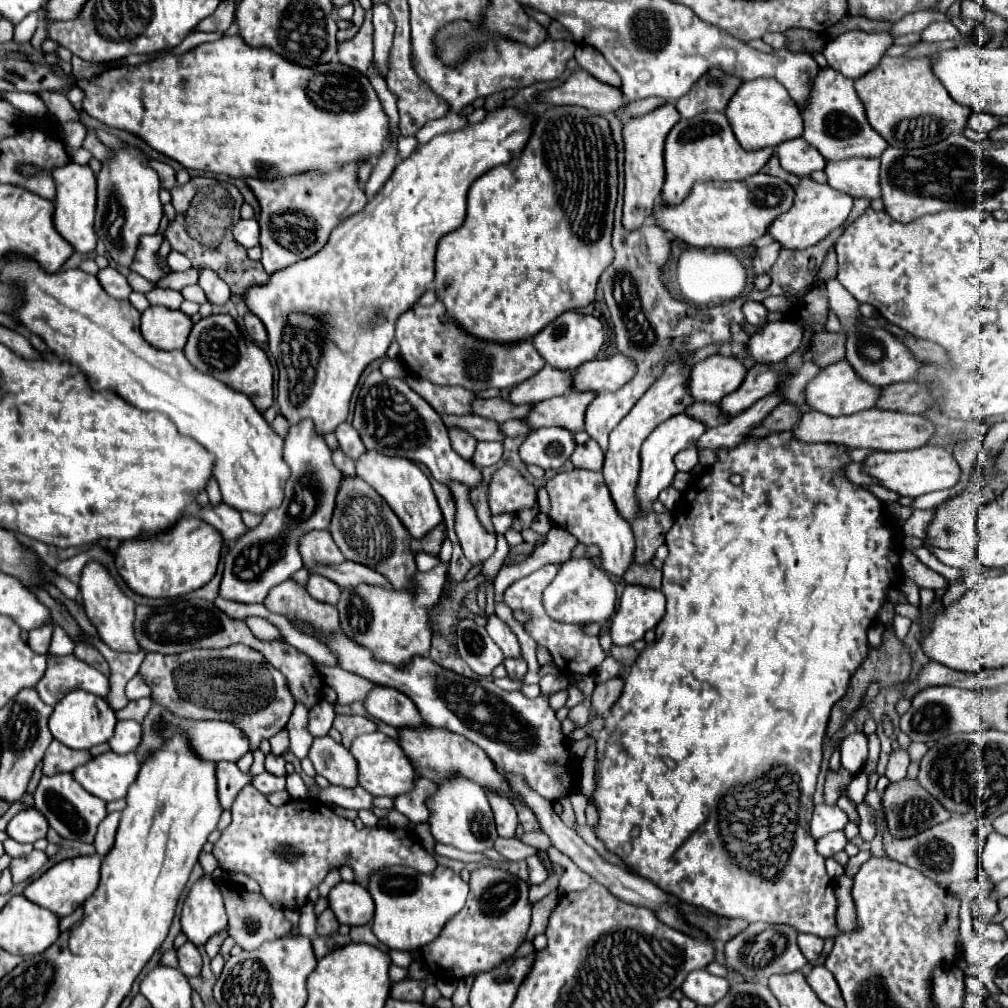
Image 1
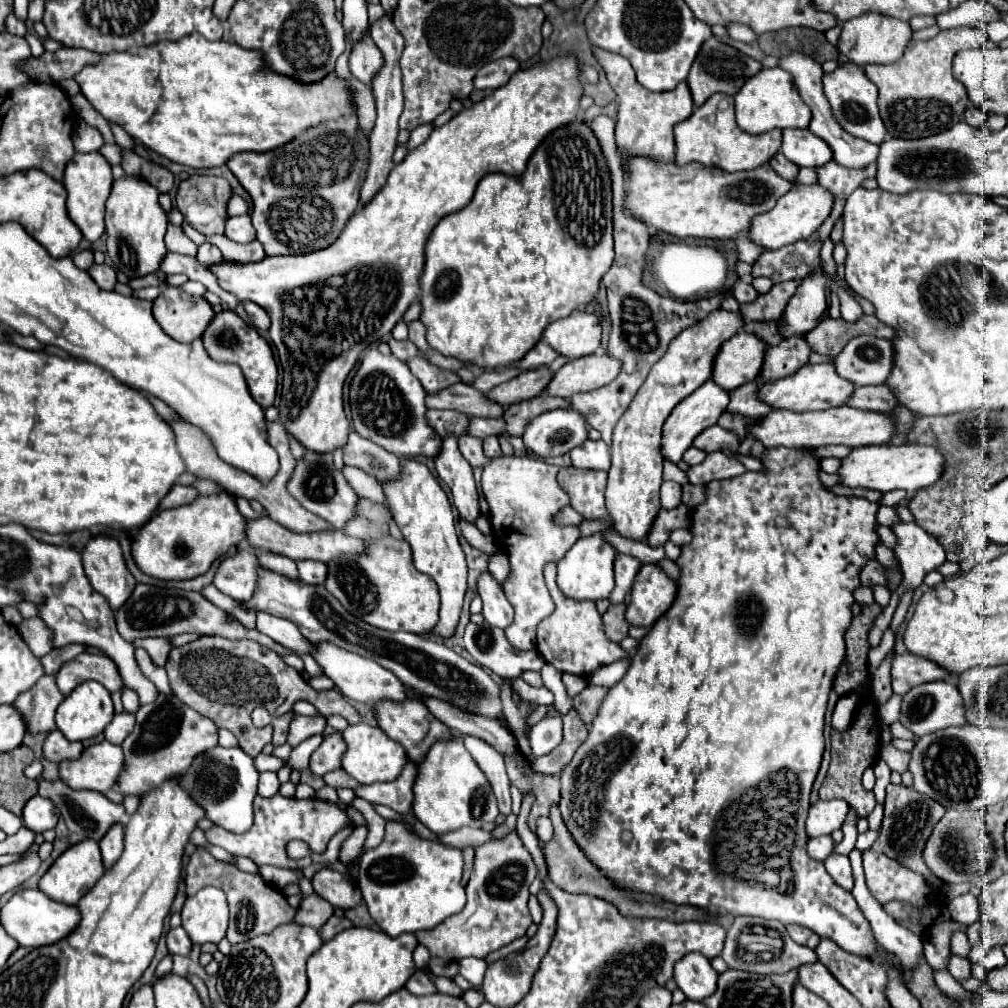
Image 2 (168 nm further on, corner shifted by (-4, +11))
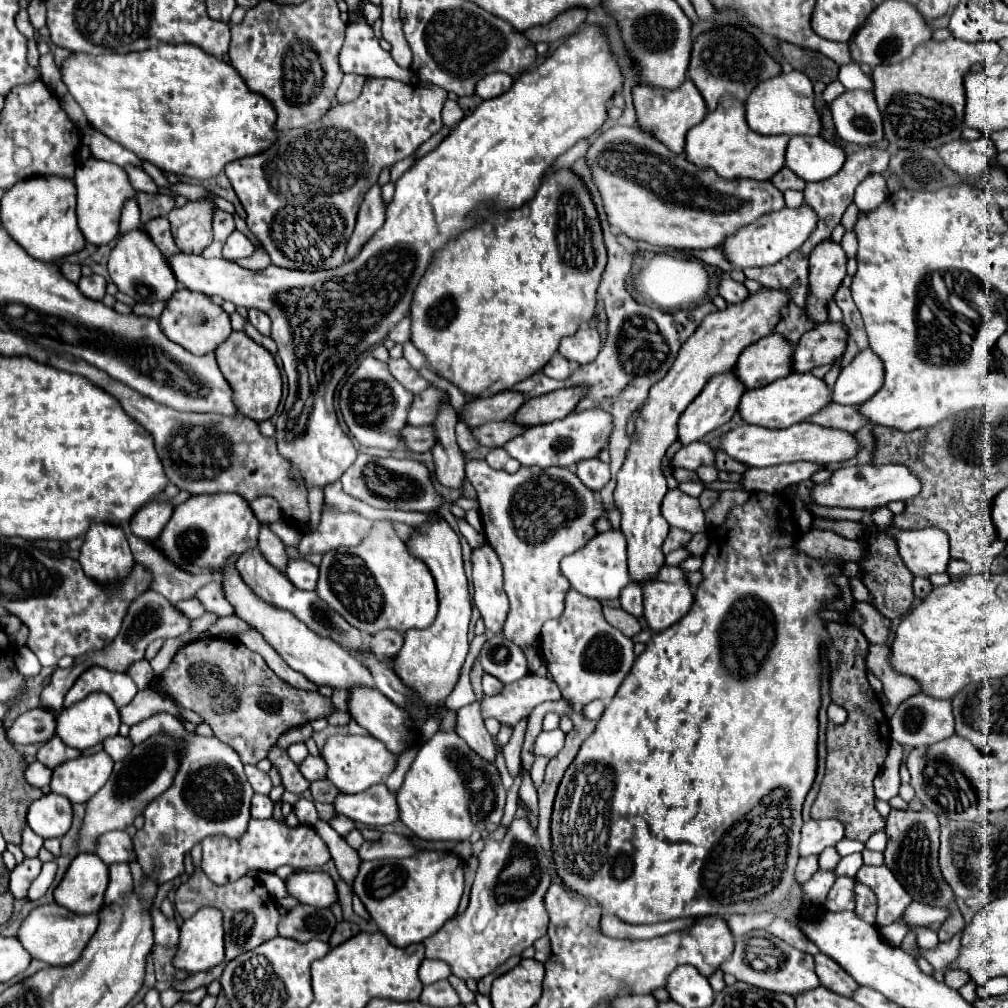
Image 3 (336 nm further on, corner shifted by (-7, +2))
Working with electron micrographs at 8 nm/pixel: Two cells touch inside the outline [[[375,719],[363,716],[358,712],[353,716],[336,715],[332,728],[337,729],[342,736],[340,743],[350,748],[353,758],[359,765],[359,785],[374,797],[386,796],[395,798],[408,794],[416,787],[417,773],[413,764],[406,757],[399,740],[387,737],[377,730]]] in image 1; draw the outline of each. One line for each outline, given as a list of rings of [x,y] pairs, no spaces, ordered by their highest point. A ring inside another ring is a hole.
[[[358,712],[353,716],[336,715],[332,728],[337,729],[342,736],[340,743],[345,748],[351,748],[351,744],[355,738],[363,734],[374,733],[377,731],[377,723],[370,716],[363,716],[363,713]]]
[[[377,730],[374,733],[363,734],[355,738],[351,744],[350,752],[359,765],[359,785],[374,797],[395,798],[414,791],[418,776],[413,764],[406,757],[399,740],[387,737]]]

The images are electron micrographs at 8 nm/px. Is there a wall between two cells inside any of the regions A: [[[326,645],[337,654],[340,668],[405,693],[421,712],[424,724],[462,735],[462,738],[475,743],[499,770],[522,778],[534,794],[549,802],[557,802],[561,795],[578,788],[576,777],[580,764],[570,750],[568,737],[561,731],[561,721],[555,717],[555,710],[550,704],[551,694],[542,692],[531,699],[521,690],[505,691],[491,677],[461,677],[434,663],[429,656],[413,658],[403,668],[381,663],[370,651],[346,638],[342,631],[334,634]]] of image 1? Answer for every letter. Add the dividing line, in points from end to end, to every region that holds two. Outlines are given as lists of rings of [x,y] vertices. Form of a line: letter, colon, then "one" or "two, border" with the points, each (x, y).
A: one

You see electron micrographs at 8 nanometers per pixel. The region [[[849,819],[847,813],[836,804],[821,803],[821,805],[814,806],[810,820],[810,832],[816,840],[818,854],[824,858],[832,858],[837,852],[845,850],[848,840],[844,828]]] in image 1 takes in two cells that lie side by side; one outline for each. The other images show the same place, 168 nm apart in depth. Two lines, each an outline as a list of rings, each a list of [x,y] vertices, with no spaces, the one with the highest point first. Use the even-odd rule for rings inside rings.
[[[836,804],[815,805],[810,820],[811,836],[819,840],[832,831],[844,830],[849,819],[847,813]]]
[[[845,830],[832,831],[816,840],[817,852],[824,858],[832,858],[839,851],[844,851],[848,843]]]

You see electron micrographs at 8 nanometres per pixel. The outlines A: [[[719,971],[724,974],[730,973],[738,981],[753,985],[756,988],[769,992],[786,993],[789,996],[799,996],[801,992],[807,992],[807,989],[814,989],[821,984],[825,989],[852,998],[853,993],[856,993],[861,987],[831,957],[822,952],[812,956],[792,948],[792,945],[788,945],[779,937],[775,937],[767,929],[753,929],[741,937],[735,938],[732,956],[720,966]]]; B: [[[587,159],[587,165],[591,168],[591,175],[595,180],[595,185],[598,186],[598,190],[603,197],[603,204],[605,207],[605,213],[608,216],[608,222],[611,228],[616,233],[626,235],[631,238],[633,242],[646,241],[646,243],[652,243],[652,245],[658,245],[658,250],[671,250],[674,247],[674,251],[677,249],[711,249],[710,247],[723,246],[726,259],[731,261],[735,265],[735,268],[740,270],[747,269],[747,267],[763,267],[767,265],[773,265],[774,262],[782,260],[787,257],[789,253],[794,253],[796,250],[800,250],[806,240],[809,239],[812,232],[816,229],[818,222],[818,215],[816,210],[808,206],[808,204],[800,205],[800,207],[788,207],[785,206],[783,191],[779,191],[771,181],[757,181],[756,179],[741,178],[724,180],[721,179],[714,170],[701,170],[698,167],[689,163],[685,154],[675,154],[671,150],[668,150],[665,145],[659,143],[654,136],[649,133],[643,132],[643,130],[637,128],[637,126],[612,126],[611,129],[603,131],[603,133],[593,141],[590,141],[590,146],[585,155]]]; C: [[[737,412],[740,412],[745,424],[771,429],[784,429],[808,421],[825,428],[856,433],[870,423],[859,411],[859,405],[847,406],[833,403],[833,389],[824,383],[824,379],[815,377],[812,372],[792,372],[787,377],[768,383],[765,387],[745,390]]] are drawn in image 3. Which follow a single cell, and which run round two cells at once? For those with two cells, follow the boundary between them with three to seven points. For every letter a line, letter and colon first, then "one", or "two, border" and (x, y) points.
A: two, border (814, 956), (814, 972), (820, 983)
B: two, border (785, 206), (763, 214), (756, 220), (740, 227), (723, 241), (723, 245)
C: two, border (832, 403), (830, 402), (825, 405), (809, 416), (807, 420)

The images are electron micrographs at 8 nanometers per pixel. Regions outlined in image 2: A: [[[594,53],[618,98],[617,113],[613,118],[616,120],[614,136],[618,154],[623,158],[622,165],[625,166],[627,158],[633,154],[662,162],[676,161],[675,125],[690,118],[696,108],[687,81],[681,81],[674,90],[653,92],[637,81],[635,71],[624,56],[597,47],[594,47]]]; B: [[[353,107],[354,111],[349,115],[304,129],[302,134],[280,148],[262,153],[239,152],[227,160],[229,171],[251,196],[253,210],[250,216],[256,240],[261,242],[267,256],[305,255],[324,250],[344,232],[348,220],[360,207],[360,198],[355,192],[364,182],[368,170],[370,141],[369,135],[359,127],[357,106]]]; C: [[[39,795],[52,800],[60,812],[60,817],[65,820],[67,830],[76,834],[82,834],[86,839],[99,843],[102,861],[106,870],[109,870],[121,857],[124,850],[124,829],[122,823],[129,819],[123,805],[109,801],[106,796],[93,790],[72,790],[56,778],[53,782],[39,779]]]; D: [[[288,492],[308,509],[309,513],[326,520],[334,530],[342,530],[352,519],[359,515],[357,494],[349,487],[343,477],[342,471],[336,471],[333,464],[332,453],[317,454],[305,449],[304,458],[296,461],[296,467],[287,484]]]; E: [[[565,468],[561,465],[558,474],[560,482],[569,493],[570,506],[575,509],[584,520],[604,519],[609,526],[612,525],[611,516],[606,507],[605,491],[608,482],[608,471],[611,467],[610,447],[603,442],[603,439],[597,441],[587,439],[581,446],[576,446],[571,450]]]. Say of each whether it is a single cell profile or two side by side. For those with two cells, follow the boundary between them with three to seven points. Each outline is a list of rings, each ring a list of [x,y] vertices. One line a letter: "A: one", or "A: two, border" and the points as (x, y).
A: one
B: one
C: two, border (121, 825), (117, 823), (112, 826), (99, 842)
D: one
E: two, border (568, 464), (572, 464), (578, 469), (604, 470), (607, 472)

